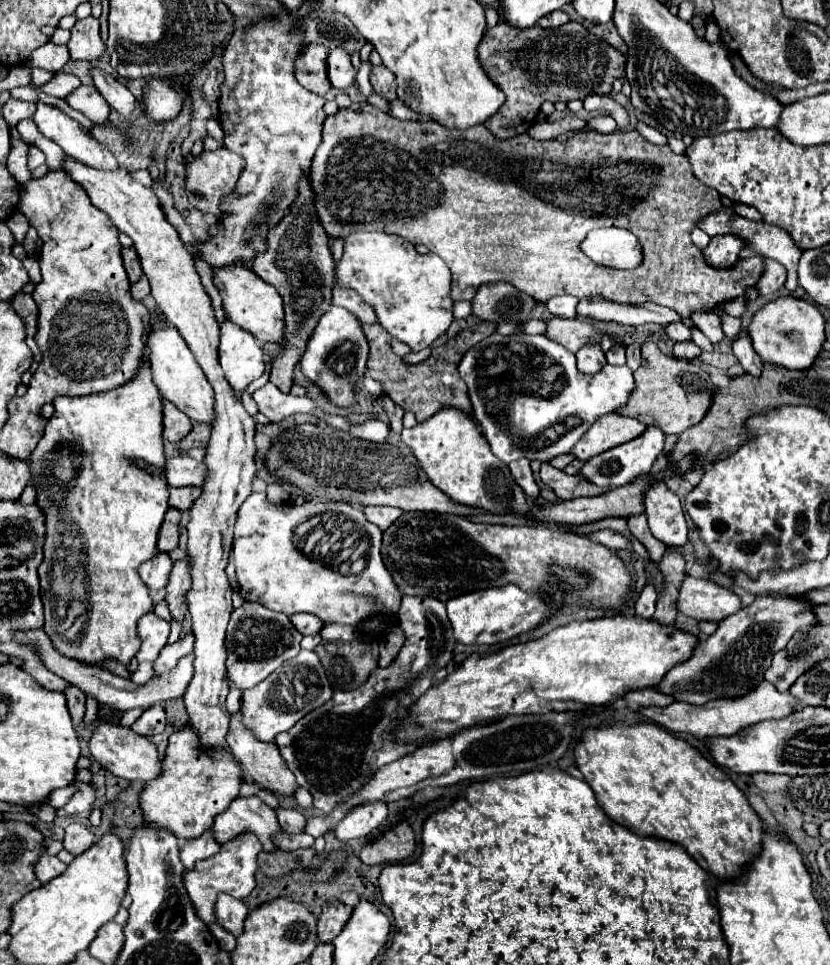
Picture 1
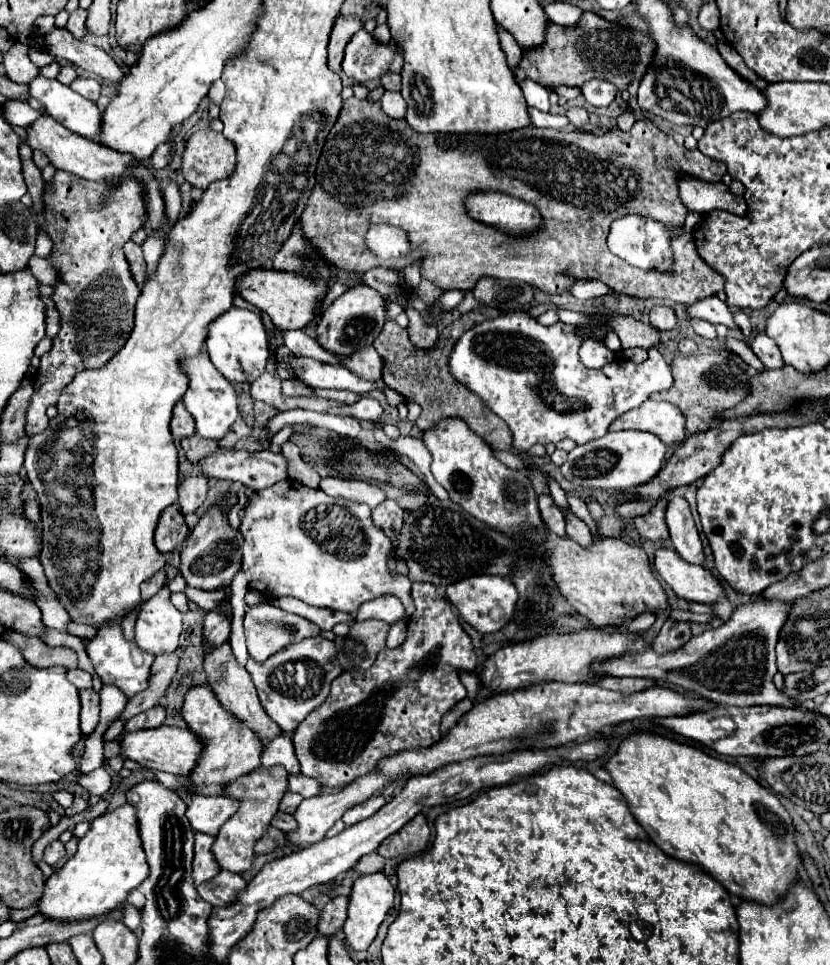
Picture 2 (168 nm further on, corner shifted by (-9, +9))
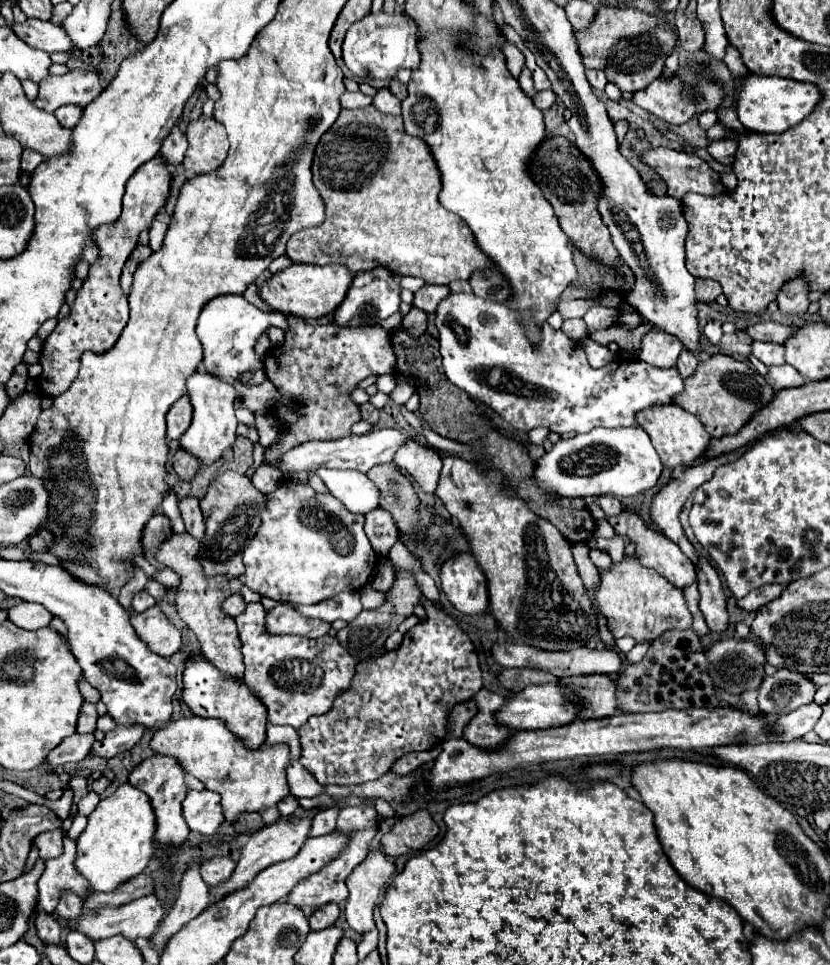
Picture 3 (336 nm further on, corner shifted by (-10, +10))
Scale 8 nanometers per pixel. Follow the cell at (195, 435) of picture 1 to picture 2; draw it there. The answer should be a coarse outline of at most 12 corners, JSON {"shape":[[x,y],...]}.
{"shape":[[199,436],[181,440],[181,448],[191,464],[219,448],[215,440]]}

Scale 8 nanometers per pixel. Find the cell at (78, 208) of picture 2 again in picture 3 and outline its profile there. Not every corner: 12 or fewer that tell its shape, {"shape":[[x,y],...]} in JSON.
{"shape":[[162,159],[126,183],[70,313],[44,341],[46,397],[76,379],[84,351],[106,353],[128,323],[122,267],[170,193]]}

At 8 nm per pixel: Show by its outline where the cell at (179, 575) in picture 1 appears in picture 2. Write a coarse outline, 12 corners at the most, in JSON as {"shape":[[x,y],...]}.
{"shape":[[215,504],[181,548],[189,586],[229,586],[243,536]]}

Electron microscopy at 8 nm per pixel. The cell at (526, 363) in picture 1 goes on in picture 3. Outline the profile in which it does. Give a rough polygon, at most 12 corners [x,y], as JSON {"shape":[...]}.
{"shape":[[450,293],[446,377],[516,431],[636,425],[676,367],[590,367],[532,309]]}

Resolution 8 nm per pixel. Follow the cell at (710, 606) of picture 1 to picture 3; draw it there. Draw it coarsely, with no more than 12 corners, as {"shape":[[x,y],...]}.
{"shape":[[626,509],[612,519],[636,541],[642,565],[674,587],[696,581],[692,561],[674,541]]}

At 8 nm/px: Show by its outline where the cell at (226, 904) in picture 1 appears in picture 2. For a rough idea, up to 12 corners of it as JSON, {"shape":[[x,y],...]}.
{"shape":[[221,870],[197,886],[211,906],[227,906],[247,882],[241,874]]}

